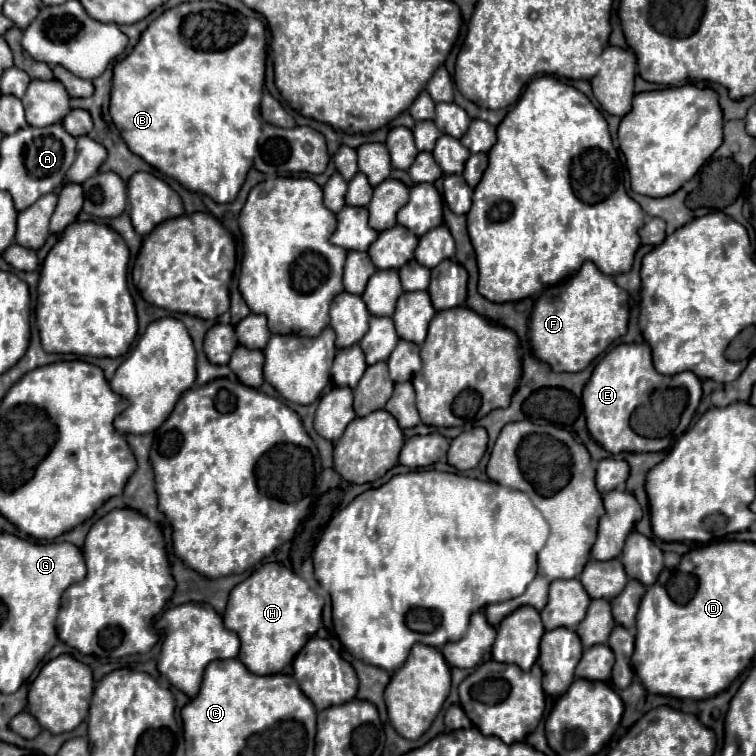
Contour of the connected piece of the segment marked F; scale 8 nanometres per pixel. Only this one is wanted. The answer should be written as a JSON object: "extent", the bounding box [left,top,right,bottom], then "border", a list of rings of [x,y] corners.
{"extent":[530,262,628,372],"border":[[[584,262],[582,268],[562,288],[550,286],[536,300],[530,316],[530,342],[538,360],[550,364],[552,372],[580,372],[592,360],[596,360],[606,348],[620,336],[626,334],[628,324],[628,294],[618,288],[612,276],[604,276],[596,264]]]}

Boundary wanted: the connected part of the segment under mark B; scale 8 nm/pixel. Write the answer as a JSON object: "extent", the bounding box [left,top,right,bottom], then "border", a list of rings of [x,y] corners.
{"extent":[110,2,266,204],"border":[[[186,2],[178,10],[172,8],[158,16],[142,32],[134,50],[114,64],[110,116],[130,152],[146,160],[152,168],[178,180],[190,192],[210,196],[218,204],[234,202],[256,156],[254,138],[258,142],[262,132],[260,98],[266,72],[266,30],[260,20],[247,18],[246,23],[240,12],[220,2]]]}

